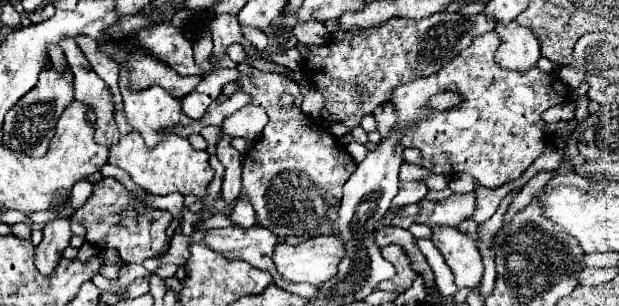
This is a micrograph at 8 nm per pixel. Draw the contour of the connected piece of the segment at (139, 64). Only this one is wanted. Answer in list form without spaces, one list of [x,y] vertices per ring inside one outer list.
[[[132,50],[132,58],[128,58],[124,68],[130,72],[130,90],[144,90],[158,84],[174,98],[184,98],[186,92],[194,90],[202,80],[196,76],[180,76],[170,66],[164,66],[164,62],[140,54],[140,50]]]

